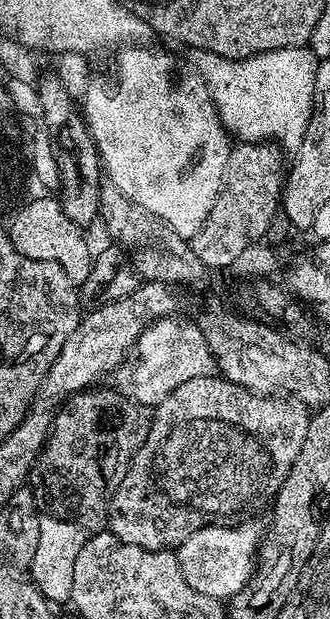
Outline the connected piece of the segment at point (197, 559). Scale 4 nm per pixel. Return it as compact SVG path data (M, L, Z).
M244 521L235 529L232 523L217 523L193 528L189 537L175 550L178 567L182 567L182 576L194 591L202 591L202 595L231 599L238 591L248 586L248 581L256 571L256 555L260 551L262 540L262 525L256 521Z

